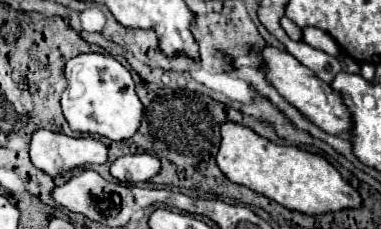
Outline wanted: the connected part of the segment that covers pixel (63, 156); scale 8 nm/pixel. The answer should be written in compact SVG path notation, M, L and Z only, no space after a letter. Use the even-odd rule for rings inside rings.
M36 130L30 142L30 160L36 168L56 178L86 164L104 164L108 148L90 136L72 138L50 130Z

